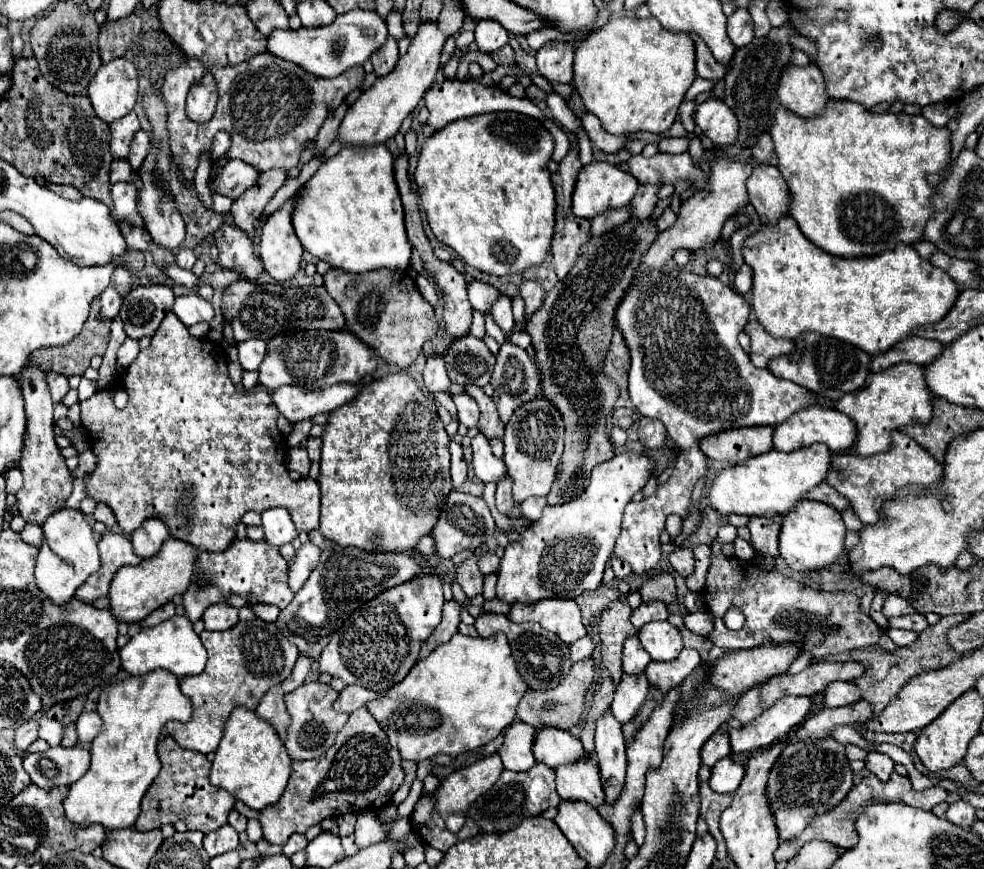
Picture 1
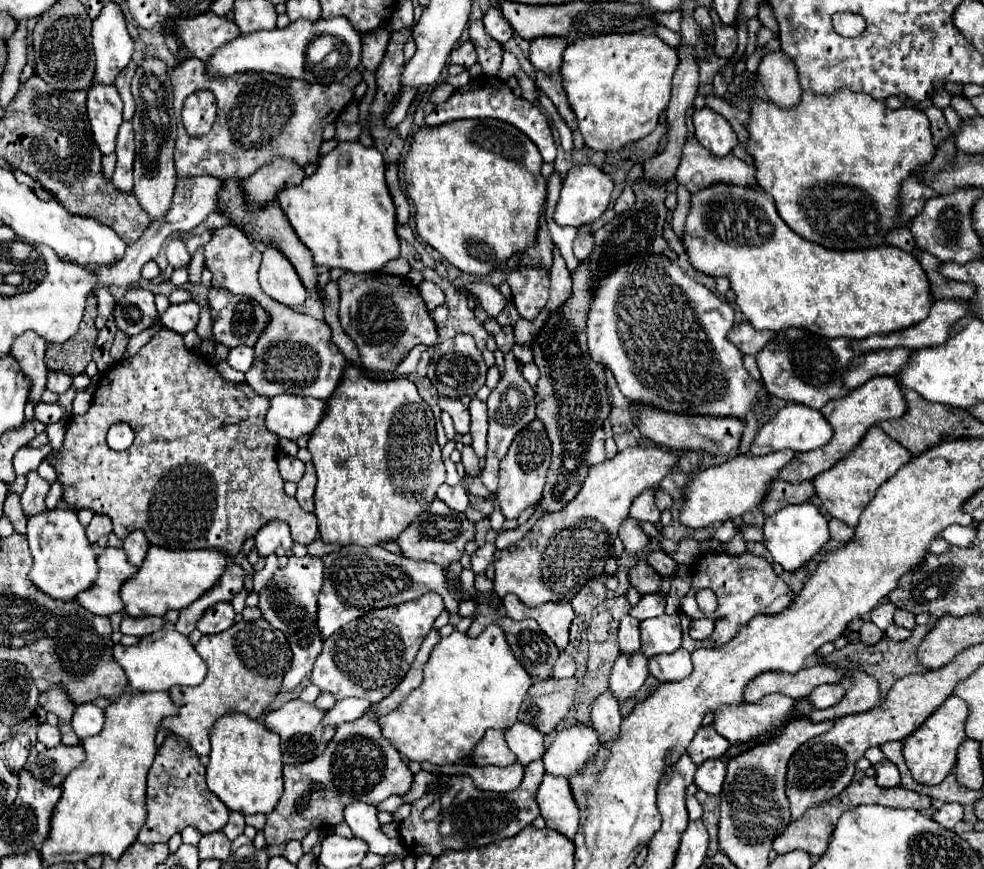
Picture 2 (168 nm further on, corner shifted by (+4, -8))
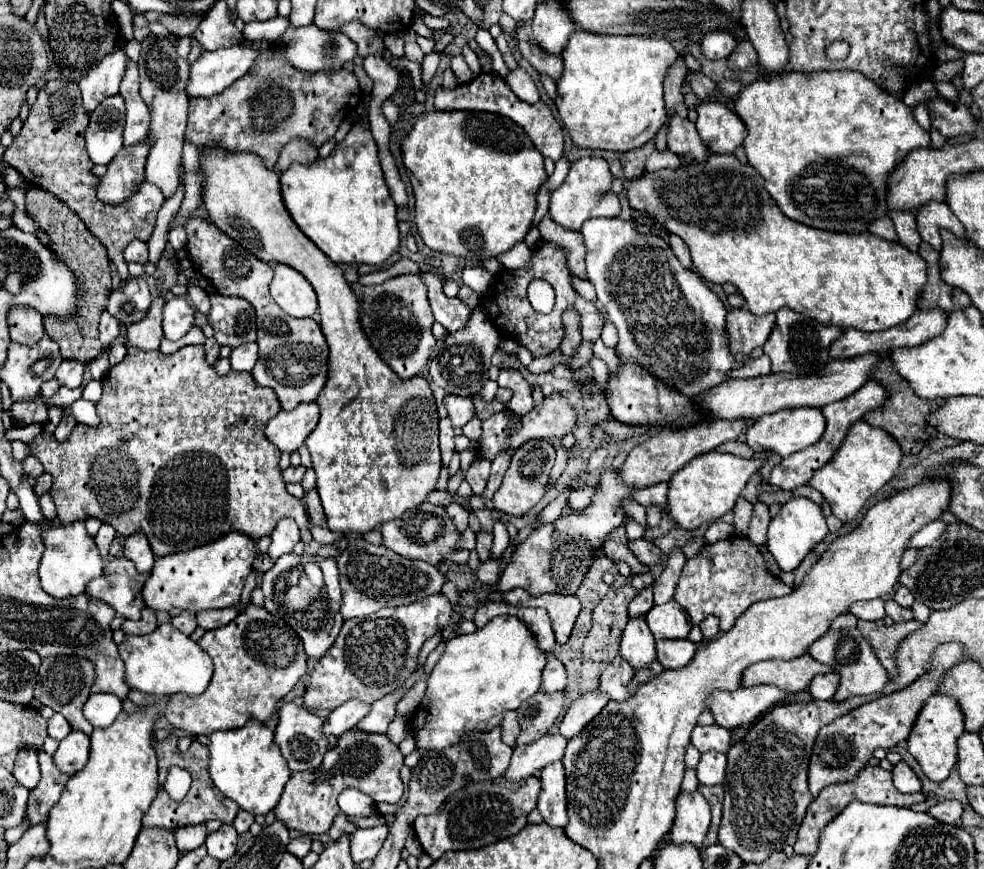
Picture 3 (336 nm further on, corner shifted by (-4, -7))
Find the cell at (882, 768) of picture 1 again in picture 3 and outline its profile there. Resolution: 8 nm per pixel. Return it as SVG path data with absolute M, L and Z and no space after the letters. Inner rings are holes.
M901 760L893 768L893 784L899 792L921 792L921 780L915 776L915 772Z

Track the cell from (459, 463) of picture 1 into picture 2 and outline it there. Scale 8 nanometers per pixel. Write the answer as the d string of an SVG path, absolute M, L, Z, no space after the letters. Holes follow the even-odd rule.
M443 483L437 491L437 497L441 501L445 501L453 511L465 511L469 507L469 499L467 499L467 493L463 489L463 485L447 485Z

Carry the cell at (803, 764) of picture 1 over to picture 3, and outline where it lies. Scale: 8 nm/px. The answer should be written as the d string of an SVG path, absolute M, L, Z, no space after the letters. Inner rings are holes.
M945 644L937 648L931 656L931 670L925 672L921 678L917 678L913 684L909 684L903 690L897 690L889 696L881 696L873 702L867 702L849 714L833 720L831 724L823 726L811 754L809 764L809 790L813 796L821 792L821 788L835 784L835 782L847 782L857 776L857 772L867 764L867 760L873 756L873 750L879 746L893 748L895 744L907 740L911 726L917 718L917 712L925 704L925 700L937 692L937 684L945 670L953 668L953 664L959 664L963 660L961 644Z

